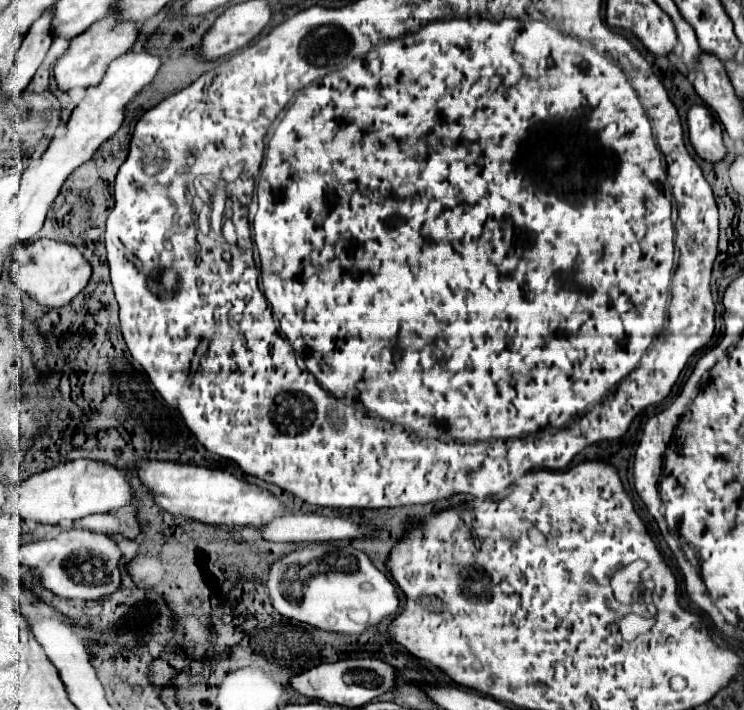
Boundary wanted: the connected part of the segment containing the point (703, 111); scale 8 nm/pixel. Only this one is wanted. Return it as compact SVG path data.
M691 106L687 112L689 140L695 152L709 164L719 164L727 156L723 144L723 126L705 106Z

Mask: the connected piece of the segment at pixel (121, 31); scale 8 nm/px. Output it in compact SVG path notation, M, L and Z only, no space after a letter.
M115 14L105 16L103 20L97 20L95 24L91 24L83 34L75 36L69 42L69 48L59 56L59 60L55 62L53 68L53 78L59 90L71 90L71 88L89 88L89 86L97 86L109 64L119 58L123 52L127 52L135 40L137 40L137 24L135 22L119 22Z

